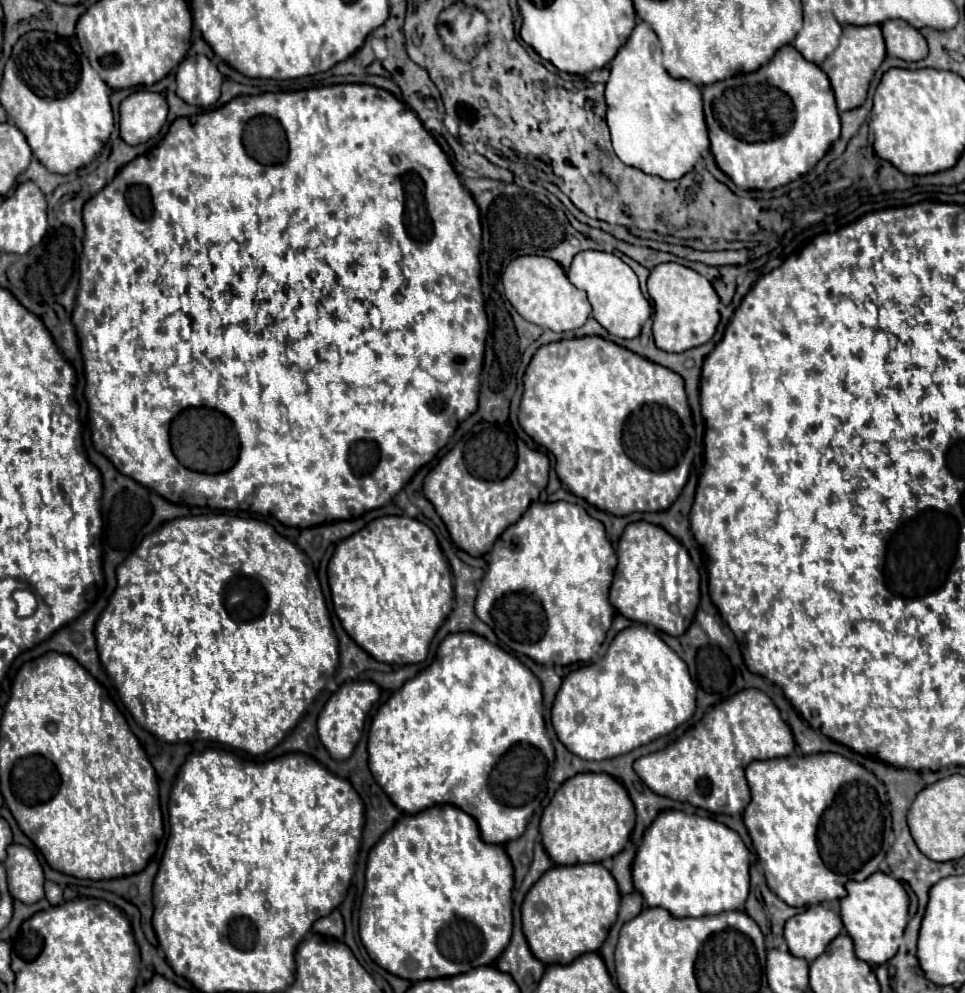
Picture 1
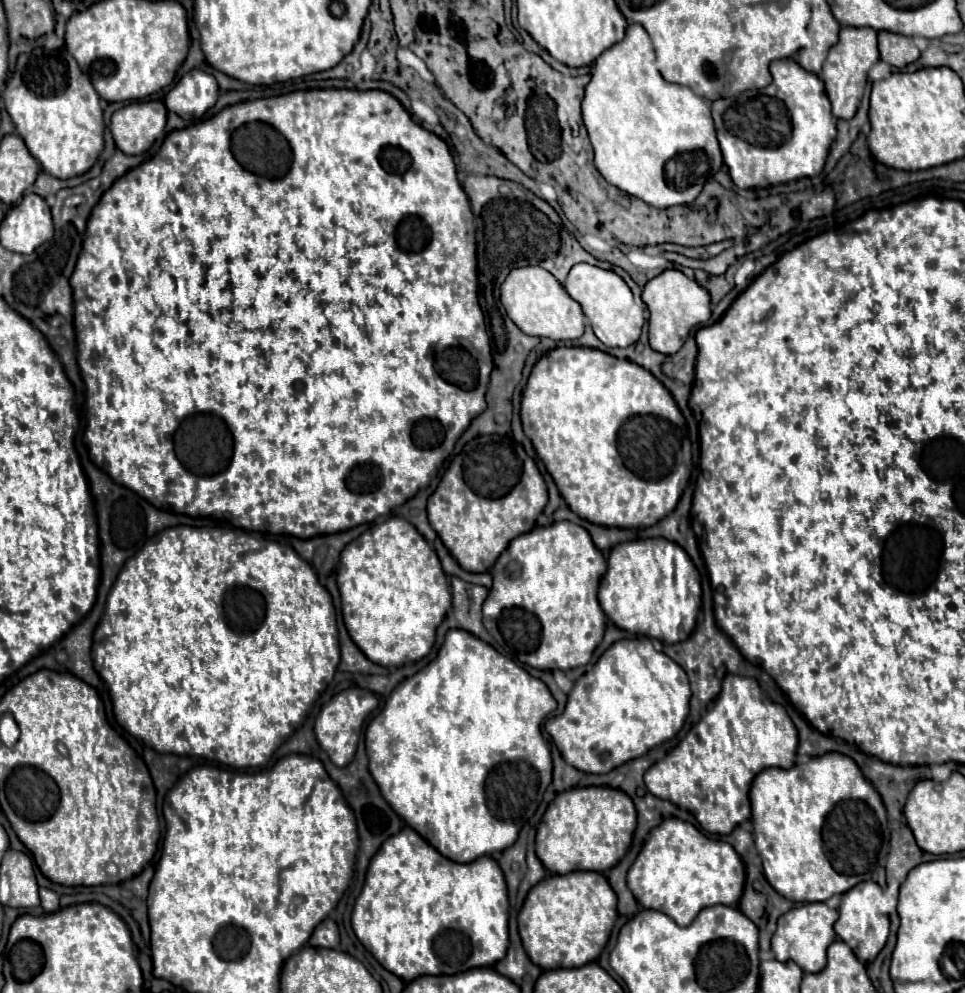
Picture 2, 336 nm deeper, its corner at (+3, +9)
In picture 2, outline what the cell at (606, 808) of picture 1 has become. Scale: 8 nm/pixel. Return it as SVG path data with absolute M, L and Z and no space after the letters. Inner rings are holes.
M584 786L564 790L550 802L536 834L536 852L540 850L542 864L554 874L574 870L606 872L628 850L636 828L636 808L632 800L616 788Z

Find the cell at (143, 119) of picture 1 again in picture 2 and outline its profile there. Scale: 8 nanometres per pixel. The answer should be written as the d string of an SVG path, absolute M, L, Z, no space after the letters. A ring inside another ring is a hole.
M160 100L132 102L112 114L110 132L124 154L142 154L164 132L166 106Z

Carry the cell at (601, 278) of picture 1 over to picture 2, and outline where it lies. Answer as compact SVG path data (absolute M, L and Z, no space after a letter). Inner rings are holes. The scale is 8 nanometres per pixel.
M582 262L578 266L572 266L572 270L564 282L564 288L576 302L580 302L582 312L586 314L588 322L594 328L594 334L606 346L626 348L640 338L640 332L644 326L644 308L634 302L632 290L614 270L604 270L600 266Z

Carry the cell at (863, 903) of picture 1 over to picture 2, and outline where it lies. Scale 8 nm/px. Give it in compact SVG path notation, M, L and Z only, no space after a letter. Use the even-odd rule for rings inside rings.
M866 880L860 882L858 886L854 886L854 890L848 890L846 894L842 894L842 902L840 902L840 918L834 924L836 934L854 950L854 954L858 956L860 962L872 962L878 952L884 948L888 934L890 934L890 916L888 916L888 902L884 898L882 888L874 882L874 880Z

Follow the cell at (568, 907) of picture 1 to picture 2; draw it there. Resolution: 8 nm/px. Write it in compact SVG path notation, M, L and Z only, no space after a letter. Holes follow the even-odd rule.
M600 872L552 874L526 896L518 914L518 932L530 960L544 968L576 968L594 962L616 922L616 894Z

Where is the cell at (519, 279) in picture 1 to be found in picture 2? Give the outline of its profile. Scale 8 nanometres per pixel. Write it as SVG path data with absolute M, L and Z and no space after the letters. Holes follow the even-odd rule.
M522 266L510 270L504 284L500 286L500 300L506 308L510 320L530 336L546 336L552 340L574 340L584 334L584 320L582 306L566 294L564 286L540 266Z

